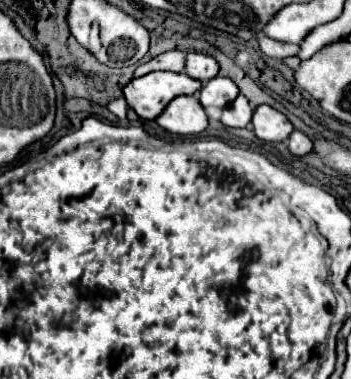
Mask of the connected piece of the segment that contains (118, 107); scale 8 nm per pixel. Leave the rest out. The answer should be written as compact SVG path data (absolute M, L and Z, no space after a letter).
M121 97L117 100L112 100L109 102L107 105L107 108L110 112L115 114L118 118L118 123L120 125L126 126L128 125L128 120L127 120L127 111L128 111L128 105L124 97Z

